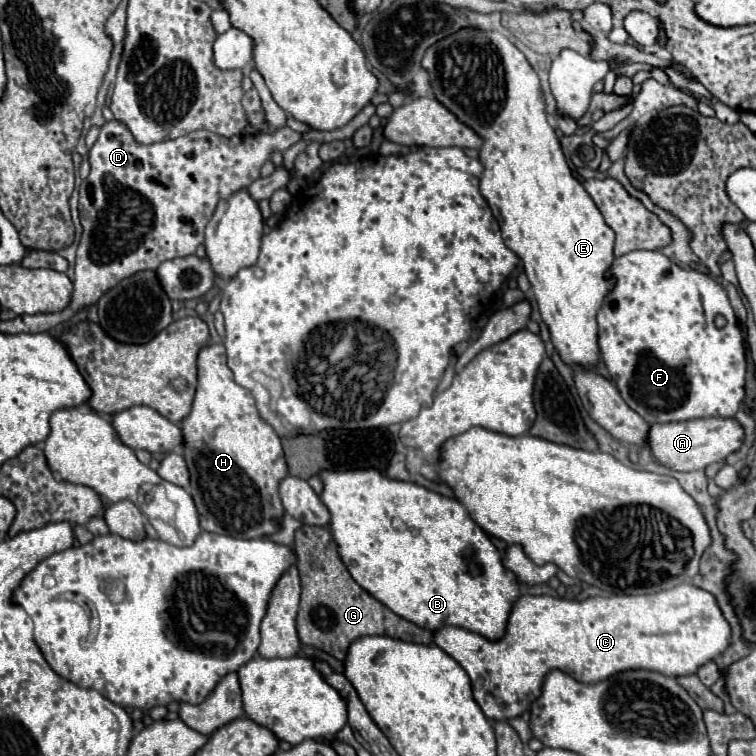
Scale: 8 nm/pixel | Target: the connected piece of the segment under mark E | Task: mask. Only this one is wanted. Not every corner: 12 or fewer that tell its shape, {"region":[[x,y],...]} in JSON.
{"region":[[498,31],[422,59],[566,365],[600,361],[614,231]]}

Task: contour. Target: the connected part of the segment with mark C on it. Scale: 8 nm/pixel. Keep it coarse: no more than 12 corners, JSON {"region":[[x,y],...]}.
{"region":[[710,591],[568,601],[524,593],[488,641],[434,641],[492,721],[552,669],[598,683],[692,675],[728,649]]}

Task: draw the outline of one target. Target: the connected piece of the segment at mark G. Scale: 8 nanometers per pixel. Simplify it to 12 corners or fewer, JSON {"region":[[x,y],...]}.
{"region":[[328,527],[296,531],[304,645],[432,643],[350,577]]}

